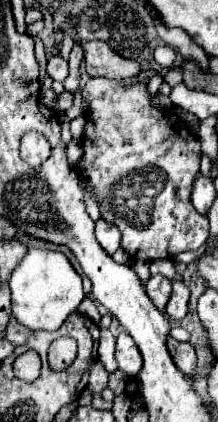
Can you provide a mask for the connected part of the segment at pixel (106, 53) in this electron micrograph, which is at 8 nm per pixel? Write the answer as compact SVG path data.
M77 41L83 47L85 69L89 77L109 77L109 79L127 79L139 73L139 65L129 59L121 59L105 41Z

